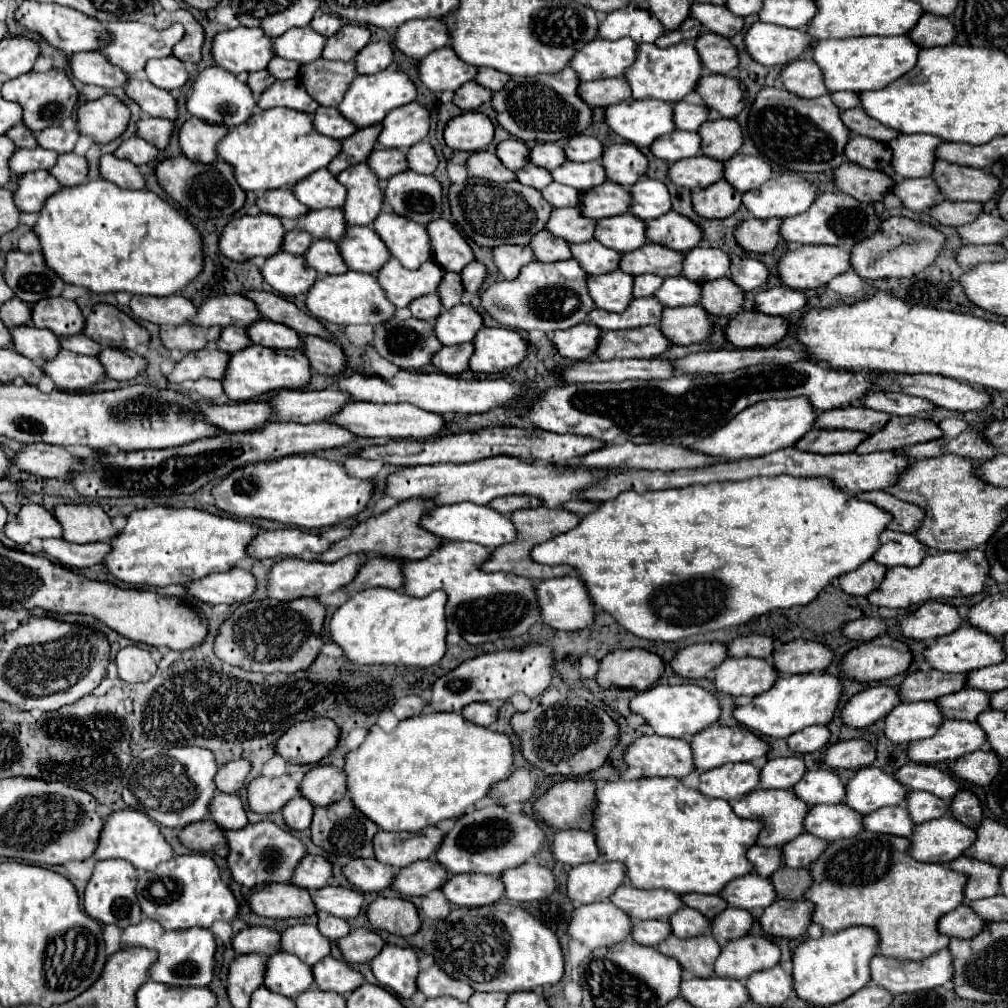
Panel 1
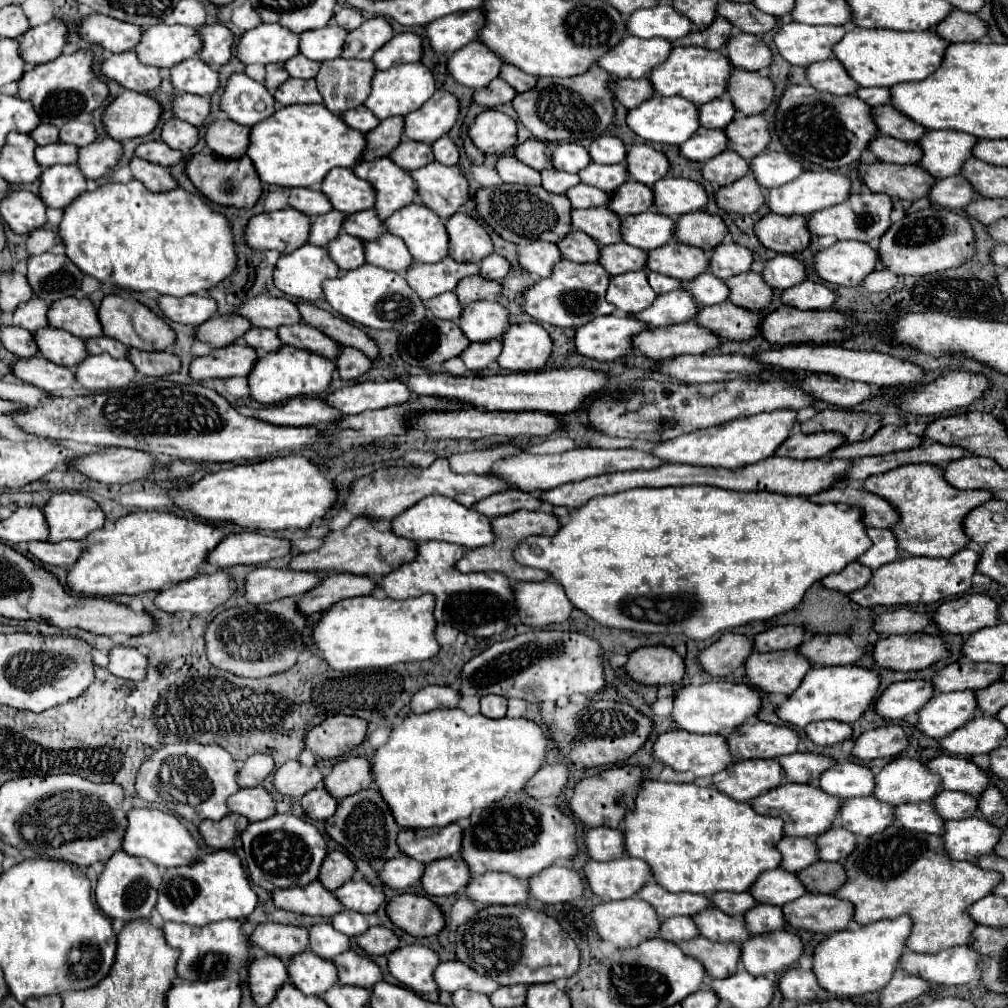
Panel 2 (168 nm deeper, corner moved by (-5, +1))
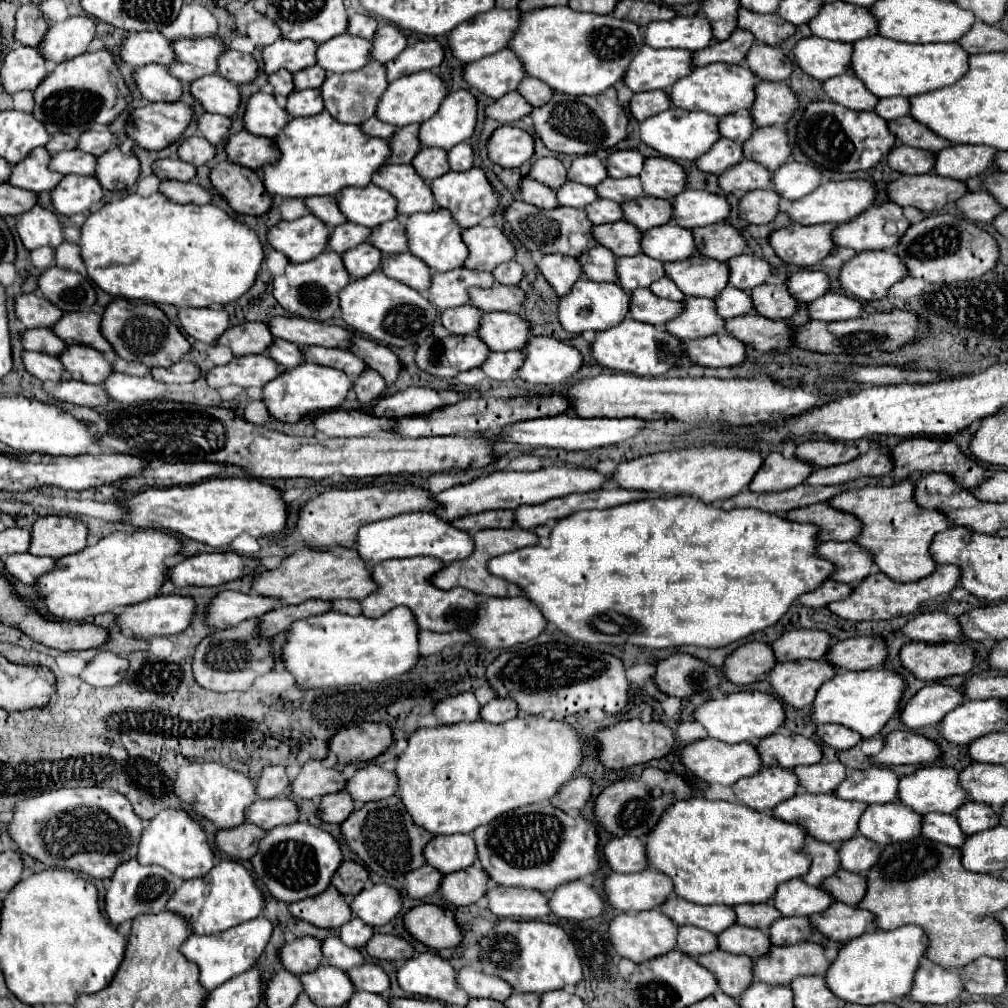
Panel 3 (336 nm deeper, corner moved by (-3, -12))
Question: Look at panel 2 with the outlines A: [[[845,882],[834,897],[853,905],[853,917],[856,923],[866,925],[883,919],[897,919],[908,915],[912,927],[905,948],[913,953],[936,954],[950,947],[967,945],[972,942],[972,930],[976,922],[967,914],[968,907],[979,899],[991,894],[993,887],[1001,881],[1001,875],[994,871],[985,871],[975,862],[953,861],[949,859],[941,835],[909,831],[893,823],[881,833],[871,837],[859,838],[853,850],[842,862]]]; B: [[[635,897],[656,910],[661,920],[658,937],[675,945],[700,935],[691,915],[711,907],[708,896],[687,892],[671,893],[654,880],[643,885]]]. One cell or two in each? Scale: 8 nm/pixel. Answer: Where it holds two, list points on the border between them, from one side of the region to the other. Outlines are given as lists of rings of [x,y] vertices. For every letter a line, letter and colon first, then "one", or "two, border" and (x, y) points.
A: one
B: two, border (690, 916), (675, 915), (661, 920)

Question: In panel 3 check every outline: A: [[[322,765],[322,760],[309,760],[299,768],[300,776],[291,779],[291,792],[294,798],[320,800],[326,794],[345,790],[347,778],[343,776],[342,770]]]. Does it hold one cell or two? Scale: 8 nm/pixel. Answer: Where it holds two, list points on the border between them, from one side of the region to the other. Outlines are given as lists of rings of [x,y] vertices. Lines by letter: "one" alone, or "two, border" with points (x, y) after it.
A: one

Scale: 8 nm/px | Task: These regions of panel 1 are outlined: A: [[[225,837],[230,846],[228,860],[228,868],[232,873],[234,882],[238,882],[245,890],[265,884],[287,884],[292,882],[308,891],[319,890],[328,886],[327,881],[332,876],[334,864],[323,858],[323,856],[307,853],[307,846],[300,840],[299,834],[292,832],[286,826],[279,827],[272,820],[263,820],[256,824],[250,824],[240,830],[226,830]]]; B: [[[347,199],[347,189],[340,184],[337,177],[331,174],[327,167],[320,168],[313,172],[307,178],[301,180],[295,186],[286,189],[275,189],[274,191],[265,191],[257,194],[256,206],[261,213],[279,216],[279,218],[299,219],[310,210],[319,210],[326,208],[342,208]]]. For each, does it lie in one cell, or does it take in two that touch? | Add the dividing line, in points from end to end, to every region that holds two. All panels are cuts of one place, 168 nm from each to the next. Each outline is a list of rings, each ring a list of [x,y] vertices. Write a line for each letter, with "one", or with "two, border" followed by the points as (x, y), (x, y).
A: two, border (307, 854), (296, 865), (291, 881)
B: two, border (292, 189), (294, 195), (310, 209)

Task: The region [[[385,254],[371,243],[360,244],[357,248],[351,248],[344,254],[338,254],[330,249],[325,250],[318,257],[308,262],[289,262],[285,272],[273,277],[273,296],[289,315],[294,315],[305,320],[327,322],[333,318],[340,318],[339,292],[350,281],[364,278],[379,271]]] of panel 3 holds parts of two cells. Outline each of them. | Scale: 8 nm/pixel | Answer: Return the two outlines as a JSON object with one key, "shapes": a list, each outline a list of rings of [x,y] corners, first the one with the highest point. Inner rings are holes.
{"shapes":[[[[371,243],[360,244],[341,256],[346,270],[350,273],[351,281],[379,271],[385,259],[385,254]]],[[[330,249],[308,262],[289,262],[285,272],[273,277],[273,296],[289,315],[305,320],[327,322],[340,318],[339,292],[351,281],[350,273],[346,270],[341,254]]]]}

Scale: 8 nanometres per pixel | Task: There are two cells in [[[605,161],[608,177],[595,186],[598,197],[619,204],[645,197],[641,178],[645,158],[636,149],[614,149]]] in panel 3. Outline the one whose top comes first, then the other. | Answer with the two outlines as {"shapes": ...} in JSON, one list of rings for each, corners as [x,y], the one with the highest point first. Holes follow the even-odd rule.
{"shapes":[[[[614,149],[609,155],[605,161],[608,177],[616,179],[639,177],[642,173],[645,158],[639,150]]],[[[606,177],[601,184],[595,186],[595,190],[598,197],[613,200],[619,204],[645,197],[640,177],[619,179]]]]}

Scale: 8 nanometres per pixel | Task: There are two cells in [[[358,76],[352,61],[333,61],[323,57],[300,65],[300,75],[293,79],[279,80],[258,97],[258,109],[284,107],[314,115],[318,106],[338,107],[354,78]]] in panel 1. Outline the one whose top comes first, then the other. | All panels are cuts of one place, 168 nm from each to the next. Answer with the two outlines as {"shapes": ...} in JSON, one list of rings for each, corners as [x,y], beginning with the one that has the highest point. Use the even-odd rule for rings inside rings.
{"shapes":[[[[323,57],[318,60],[311,61],[307,64],[300,65],[300,79],[303,87],[307,89],[307,93],[324,107],[338,107],[343,100],[347,89],[354,78],[358,76],[355,63],[352,61],[333,61]]],[[[299,76],[288,80],[276,79],[275,83],[262,92],[257,99],[258,109],[263,110],[284,107],[314,115],[314,112],[320,106],[307,93],[307,89],[303,87]]]]}

